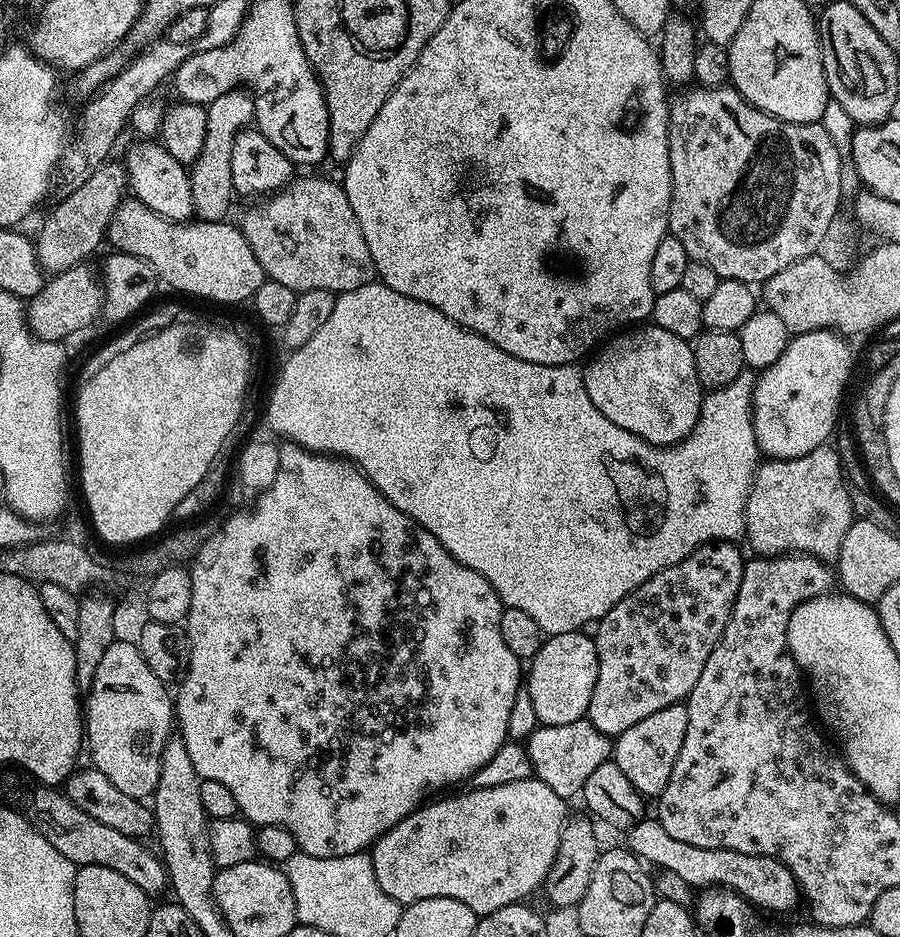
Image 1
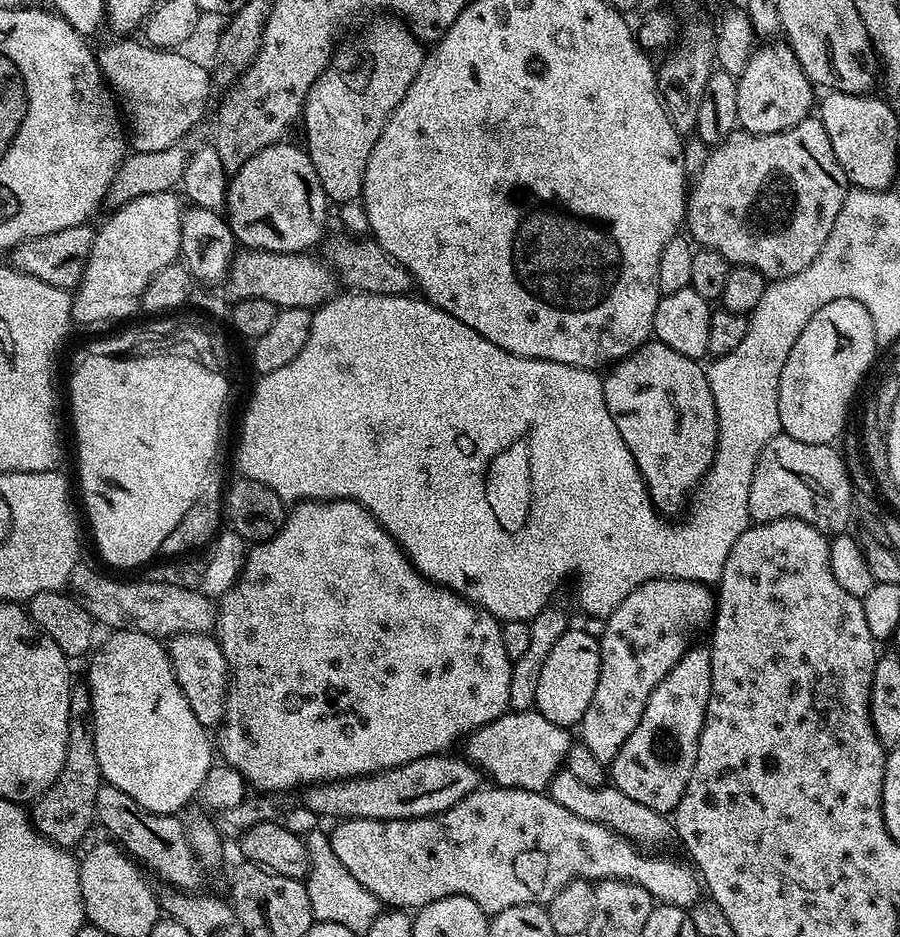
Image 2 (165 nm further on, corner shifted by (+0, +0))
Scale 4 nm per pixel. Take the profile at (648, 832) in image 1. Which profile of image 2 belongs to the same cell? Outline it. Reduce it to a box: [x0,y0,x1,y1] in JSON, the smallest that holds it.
[546,770,673,846]

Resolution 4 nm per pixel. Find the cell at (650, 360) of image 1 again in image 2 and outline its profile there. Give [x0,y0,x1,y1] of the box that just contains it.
[603,339,718,518]

